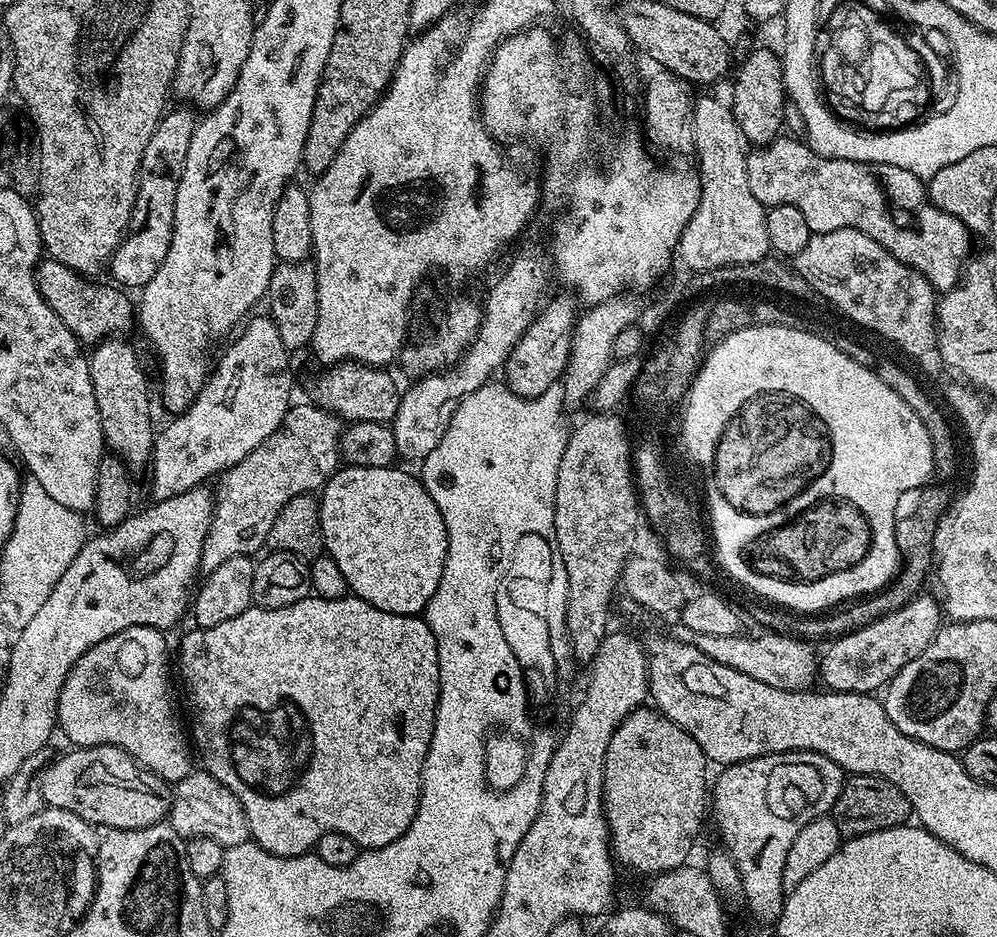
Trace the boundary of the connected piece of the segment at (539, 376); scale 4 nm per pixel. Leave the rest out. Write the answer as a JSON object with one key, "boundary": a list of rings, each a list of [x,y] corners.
{"boundary":[[[571,295],[568,296],[556,296],[549,304],[547,301],[537,311],[532,323],[521,334],[516,345],[510,350],[510,354],[504,359],[503,383],[508,385],[513,394],[521,396],[523,400],[541,396],[564,375],[564,366],[568,361],[572,345],[572,332],[576,328],[578,319],[577,301]]]}

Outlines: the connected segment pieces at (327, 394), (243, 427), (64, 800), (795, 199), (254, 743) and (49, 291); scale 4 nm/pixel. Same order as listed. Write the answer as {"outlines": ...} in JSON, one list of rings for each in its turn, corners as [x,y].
{"outlines":[[[[345,362],[323,369],[324,372],[312,384],[311,403],[332,412],[344,422],[378,422],[388,424],[398,412],[402,391],[394,377],[384,368],[373,368],[367,364]]],[[[255,316],[243,325],[244,333],[225,350],[224,357],[217,364],[215,361],[208,379],[192,405],[186,411],[173,415],[172,421],[161,432],[159,429],[158,447],[153,451],[150,461],[153,501],[186,494],[186,490],[201,487],[208,482],[204,480],[210,479],[211,476],[219,477],[238,462],[242,462],[242,458],[246,458],[250,450],[262,446],[262,442],[266,442],[266,438],[270,438],[270,434],[280,428],[293,399],[292,372],[288,369],[290,349],[282,346],[278,326],[274,326],[271,316]]],[[[99,744],[68,751],[72,752],[66,753],[54,764],[49,763],[40,775],[40,789],[47,807],[70,811],[92,825],[112,829],[145,829],[146,826],[161,823],[169,815],[171,795],[167,781],[146,771],[120,747]]],[[[796,138],[784,139],[771,140],[747,153],[750,194],[760,204],[798,206],[812,233],[817,228],[853,228],[869,235],[894,258],[920,271],[937,293],[950,291],[960,281],[962,265],[970,256],[973,233],[958,218],[933,206],[921,177],[902,170],[902,166],[831,160],[819,156],[807,143],[799,144]]],[[[310,594],[302,602],[294,602],[294,606],[282,606],[278,610],[253,606],[247,608],[242,614],[238,614],[238,618],[230,618],[230,622],[218,622],[218,626],[210,626],[209,628],[193,627],[191,631],[186,633],[180,640],[180,676],[184,679],[184,692],[188,695],[188,712],[192,715],[190,740],[194,745],[195,751],[198,753],[199,763],[200,760],[204,763],[201,764],[203,771],[211,772],[214,778],[218,778],[228,787],[230,794],[234,794],[234,798],[238,798],[238,802],[246,814],[249,837],[251,837],[254,843],[262,846],[262,850],[266,850],[275,856],[302,856],[311,853],[316,847],[318,838],[322,838],[322,834],[326,834],[327,832],[344,834],[346,838],[350,838],[356,843],[357,849],[367,850],[370,848],[381,848],[390,842],[394,842],[408,829],[410,822],[416,816],[416,807],[420,801],[420,781],[424,779],[424,763],[426,762],[428,747],[432,741],[432,732],[434,731],[434,722],[436,721],[436,707],[440,701],[438,646],[436,645],[436,639],[430,630],[427,620],[421,618],[419,615],[403,616],[402,614],[383,612],[351,594],[337,600],[324,600],[320,596]]],[[[51,258],[41,259],[36,269],[36,281],[40,293],[46,302],[62,318],[62,322],[76,339],[84,346],[95,346],[102,340],[124,334],[128,327],[134,324],[134,304],[123,296],[125,293],[119,287],[108,284],[96,284],[95,279],[85,278],[79,272],[62,266],[62,262]]]]}

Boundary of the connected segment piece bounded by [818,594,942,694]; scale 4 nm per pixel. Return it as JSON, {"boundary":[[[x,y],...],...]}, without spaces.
{"boundary":[[[921,594],[919,596],[915,596],[912,601],[909,602],[906,606],[902,606],[902,610],[894,610],[894,614],[886,614],[883,616],[881,620],[875,620],[874,622],[870,622],[870,626],[862,626],[862,630],[852,631],[850,635],[844,635],[833,639],[829,644],[831,644],[828,650],[821,656],[818,660],[818,674],[820,680],[823,680],[825,684],[823,684],[829,691],[836,692],[863,692],[865,694],[873,693],[877,691],[876,688],[885,687],[893,677],[900,672],[902,666],[908,665],[910,662],[914,660],[914,658],[918,657],[922,654],[923,650],[926,650],[926,647],[929,646],[930,642],[936,636],[937,632],[940,631],[942,627],[942,609],[940,606],[939,599],[935,595],[927,596],[927,594]]]}

